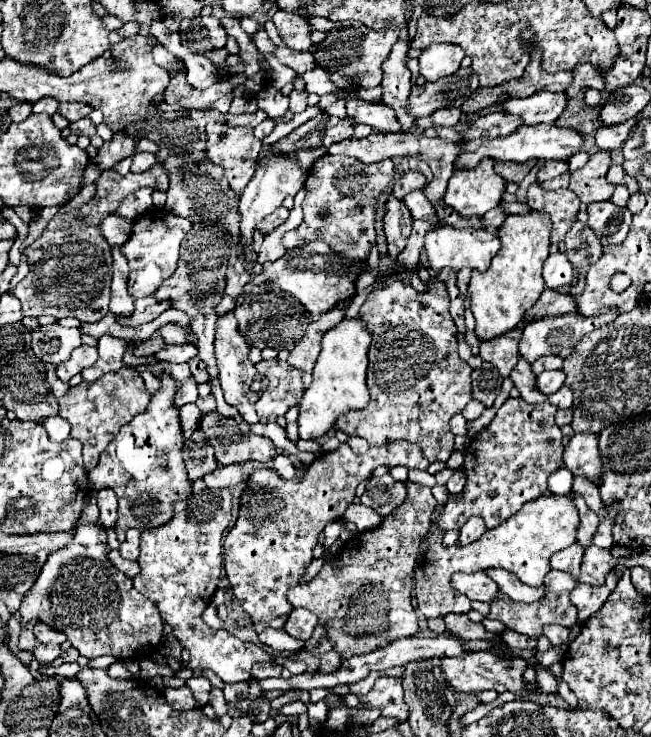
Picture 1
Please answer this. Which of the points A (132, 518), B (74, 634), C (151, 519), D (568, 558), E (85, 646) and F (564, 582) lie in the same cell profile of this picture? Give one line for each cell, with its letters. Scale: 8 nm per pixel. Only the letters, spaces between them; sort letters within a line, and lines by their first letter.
A C
B E
D
F

